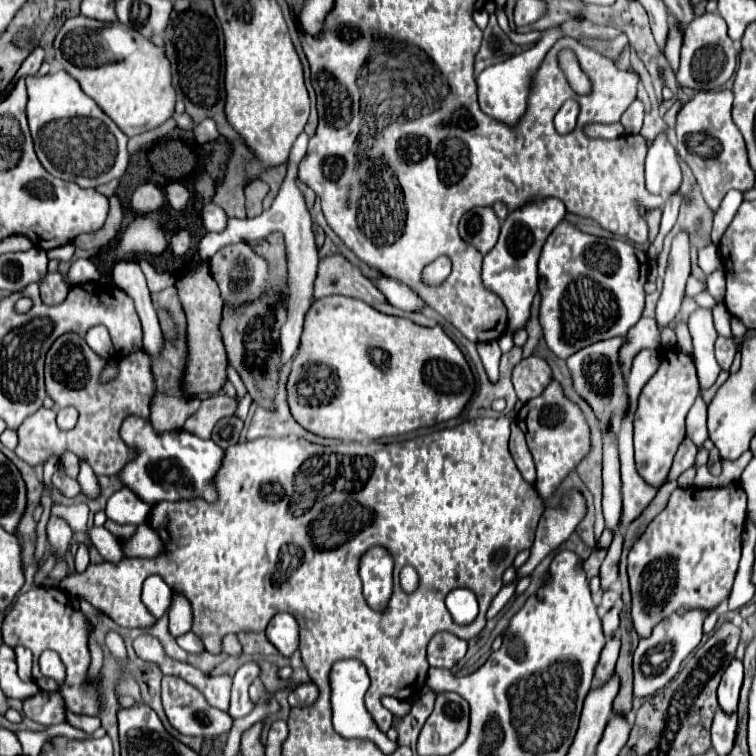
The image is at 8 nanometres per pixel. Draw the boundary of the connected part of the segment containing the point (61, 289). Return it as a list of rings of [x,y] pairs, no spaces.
[[[58,271],[48,273],[46,279],[40,283],[40,295],[42,295],[44,305],[60,305],[66,299],[68,291],[70,291],[70,287],[64,283],[64,279]]]

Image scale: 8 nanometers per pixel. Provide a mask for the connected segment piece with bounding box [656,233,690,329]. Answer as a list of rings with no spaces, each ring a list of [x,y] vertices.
[[[680,233],[672,243],[668,269],[664,277],[664,289],[656,305],[658,329],[668,327],[676,319],[684,299],[684,287],[688,277],[690,277],[690,243],[688,243],[688,235]]]

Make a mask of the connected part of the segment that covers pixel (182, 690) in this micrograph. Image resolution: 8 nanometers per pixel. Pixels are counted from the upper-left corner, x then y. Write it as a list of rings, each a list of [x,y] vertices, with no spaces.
[[[164,677],[162,679],[162,705],[164,711],[166,711],[168,721],[182,735],[216,739],[218,735],[230,733],[232,723],[234,723],[234,719],[228,713],[224,713],[224,711],[214,709],[212,705],[208,705],[208,701],[204,699],[204,695],[196,687],[192,687],[190,683],[186,683],[186,681],[178,679],[178,677]]]

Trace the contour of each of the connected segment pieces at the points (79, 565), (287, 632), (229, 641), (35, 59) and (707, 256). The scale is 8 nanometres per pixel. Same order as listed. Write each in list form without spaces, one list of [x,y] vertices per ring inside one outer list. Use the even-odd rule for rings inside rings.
[[[80,543],[80,545],[78,545],[74,563],[76,563],[76,571],[78,571],[78,573],[82,573],[82,571],[88,567],[88,547],[86,547],[86,543]]]
[[[278,613],[266,627],[268,639],[278,647],[278,651],[290,657],[298,649],[300,639],[300,625],[290,613]]]
[[[230,633],[223,638],[222,648],[222,652],[230,655],[230,657],[240,657],[242,655],[242,645],[240,645],[240,641],[234,633]]]
[[[36,47],[36,49],[30,53],[30,57],[22,63],[22,67],[18,69],[16,79],[28,77],[28,75],[36,75],[38,69],[40,69],[40,65],[42,65],[42,61],[44,61],[44,49],[42,49],[42,47]]]
[[[714,243],[706,245],[704,249],[698,251],[698,267],[704,271],[704,273],[712,273],[718,269],[718,263],[720,263],[720,257],[718,257],[718,247]]]

